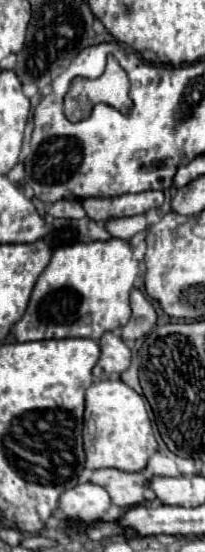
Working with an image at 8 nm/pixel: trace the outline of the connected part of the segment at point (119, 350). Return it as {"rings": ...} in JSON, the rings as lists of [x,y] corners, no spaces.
{"rings":[[[107,331],[101,339],[99,339],[99,347],[101,347],[101,357],[93,369],[95,379],[109,379],[111,375],[119,375],[123,373],[129,363],[131,363],[131,349],[125,345],[125,341]]]}

